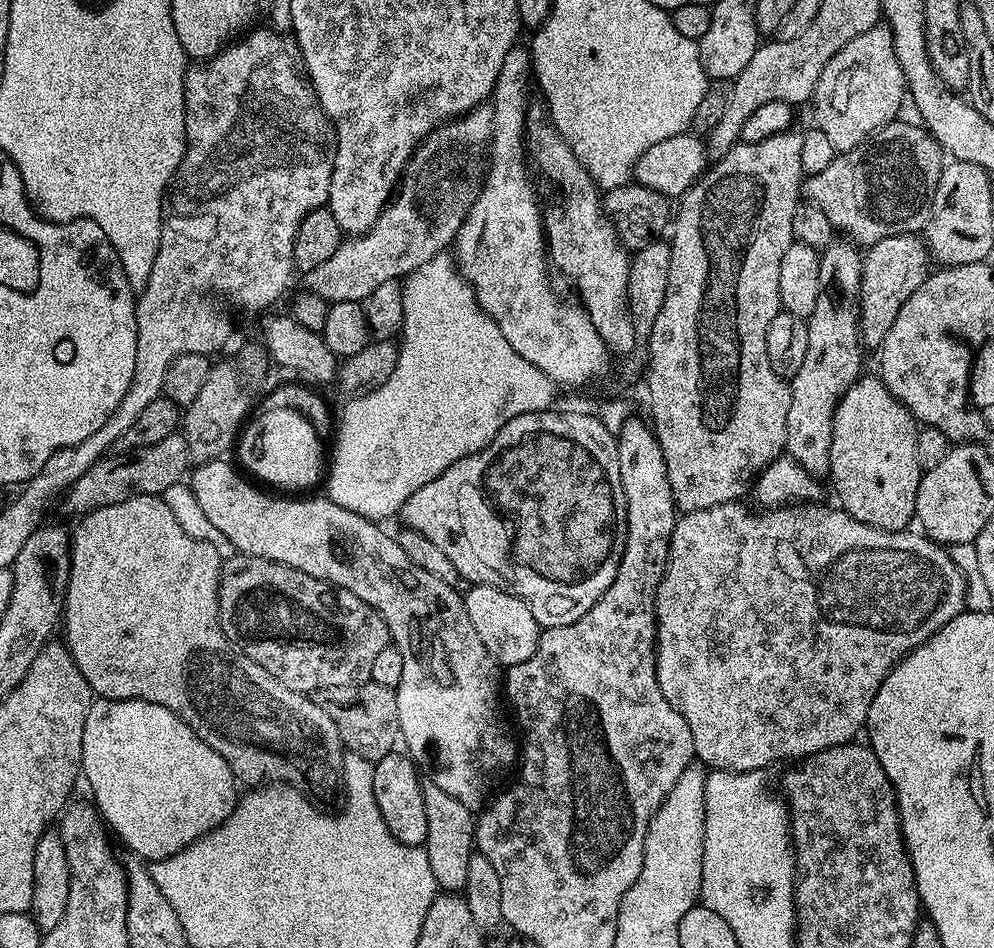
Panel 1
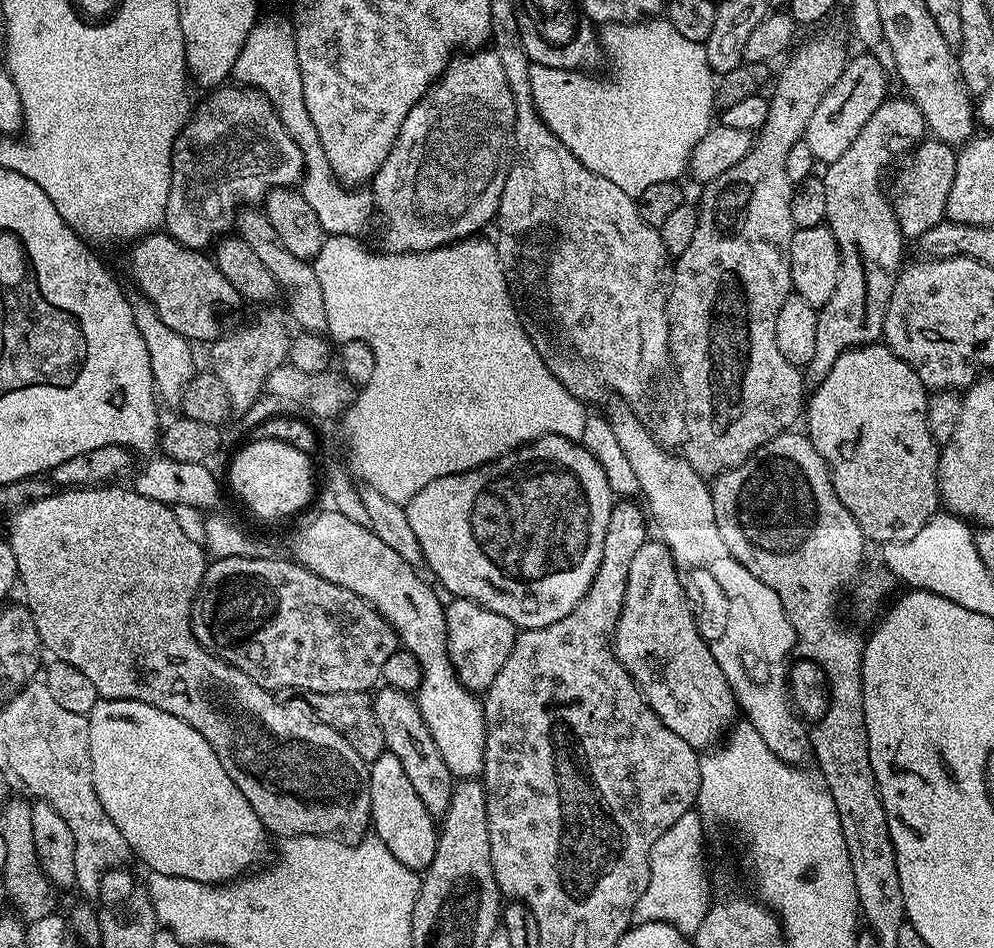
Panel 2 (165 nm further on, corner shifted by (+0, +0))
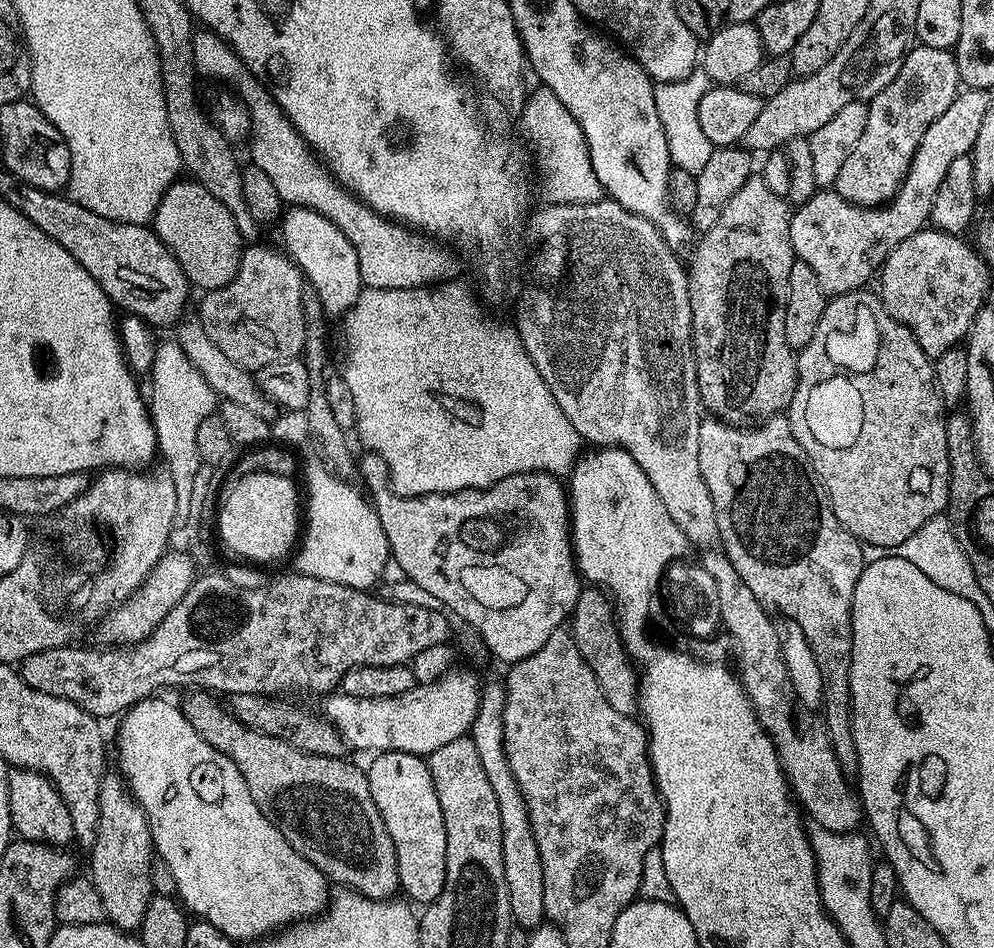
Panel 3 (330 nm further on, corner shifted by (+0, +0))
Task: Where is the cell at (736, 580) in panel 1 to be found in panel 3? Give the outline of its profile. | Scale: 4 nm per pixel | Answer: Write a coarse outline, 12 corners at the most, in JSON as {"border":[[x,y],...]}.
{"border":[[581,591],[570,631],[606,702],[638,712],[638,672],[614,608]]}

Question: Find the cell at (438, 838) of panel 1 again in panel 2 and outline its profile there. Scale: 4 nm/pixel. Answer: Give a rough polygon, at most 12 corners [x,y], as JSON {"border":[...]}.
{"border":[[372,696],[385,749],[428,813],[443,818],[454,777],[415,699]]}

